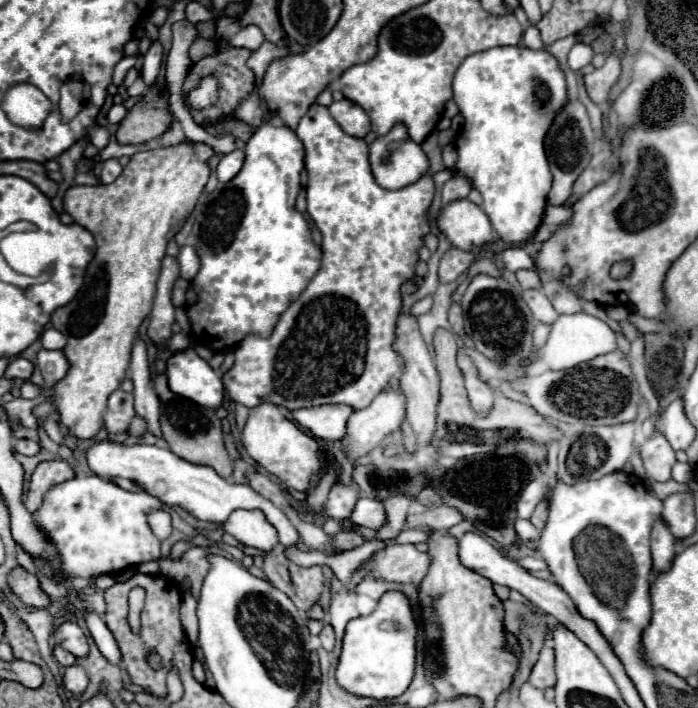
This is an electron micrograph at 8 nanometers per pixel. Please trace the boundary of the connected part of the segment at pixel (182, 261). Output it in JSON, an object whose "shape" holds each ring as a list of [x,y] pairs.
{"shape":[[[182,246],[176,260],[180,266],[180,276],[186,280],[192,280],[200,268],[200,260],[196,256],[196,250],[192,246]]]}

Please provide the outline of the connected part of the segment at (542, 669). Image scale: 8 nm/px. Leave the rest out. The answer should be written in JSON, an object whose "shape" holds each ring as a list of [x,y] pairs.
{"shape":[[[544,646],[544,648],[540,650],[540,658],[538,658],[538,662],[534,664],[528,682],[530,682],[532,686],[540,688],[540,690],[552,688],[552,686],[556,684],[556,674],[554,674],[554,650],[552,650],[550,646]]]}

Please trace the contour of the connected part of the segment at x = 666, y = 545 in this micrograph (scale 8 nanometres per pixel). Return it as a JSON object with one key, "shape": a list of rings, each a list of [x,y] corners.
{"shape":[[[658,518],[652,526],[652,558],[654,558],[654,572],[664,572],[668,570],[672,558],[676,556],[674,552],[674,536],[666,528],[664,520]]]}

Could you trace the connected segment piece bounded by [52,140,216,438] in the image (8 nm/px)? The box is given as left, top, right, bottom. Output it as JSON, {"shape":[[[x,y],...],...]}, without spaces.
{"shape":[[[184,140],[184,144],[176,144],[176,148],[156,148],[134,154],[128,166],[112,184],[72,186],[66,190],[64,210],[80,226],[90,230],[96,240],[96,254],[86,268],[84,284],[76,294],[74,304],[70,302],[52,314],[52,326],[68,338],[64,354],[70,362],[68,374],[52,388],[52,392],[54,404],[60,414],[60,422],[68,428],[72,436],[94,438],[100,430],[102,416],[106,412],[106,400],[126,376],[138,326],[142,324],[144,316],[148,316],[152,310],[156,280],[160,274],[160,262],[166,254],[166,244],[170,238],[174,238],[174,234],[182,228],[182,224],[194,210],[196,200],[208,182],[208,160],[214,154],[216,152],[204,142]]]}

